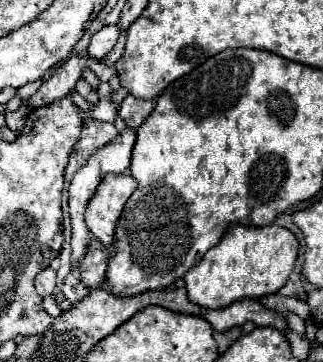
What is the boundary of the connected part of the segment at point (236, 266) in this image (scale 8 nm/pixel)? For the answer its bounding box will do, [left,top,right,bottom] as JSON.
[184,223,298,309]

